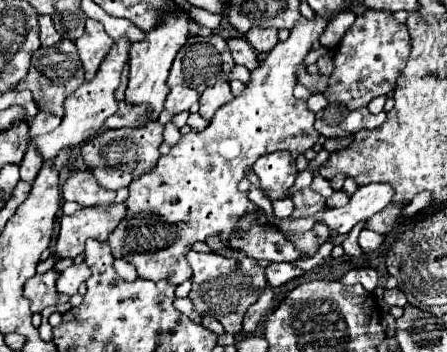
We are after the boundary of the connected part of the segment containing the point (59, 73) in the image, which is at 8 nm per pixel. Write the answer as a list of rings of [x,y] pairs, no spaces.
[[[65,39],[59,45],[53,47],[41,47],[31,57],[31,69],[23,81],[19,81],[17,89],[29,89],[33,93],[33,99],[39,107],[39,111],[49,111],[59,117],[63,117],[63,101],[85,81],[83,77],[83,65],[77,55],[77,47],[73,41]]]

